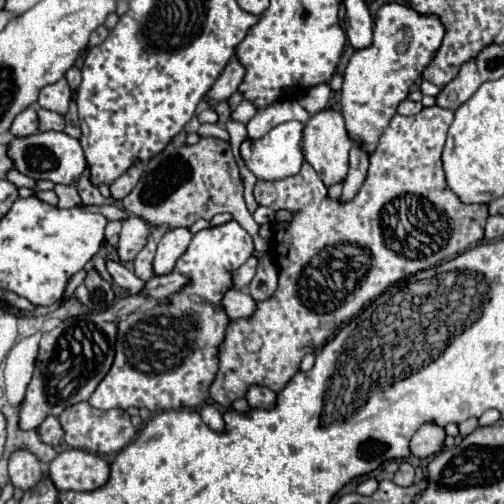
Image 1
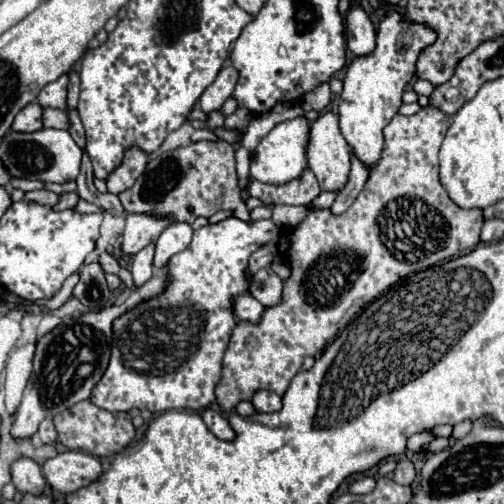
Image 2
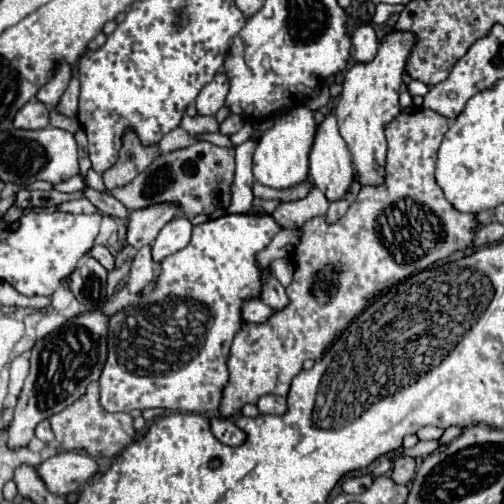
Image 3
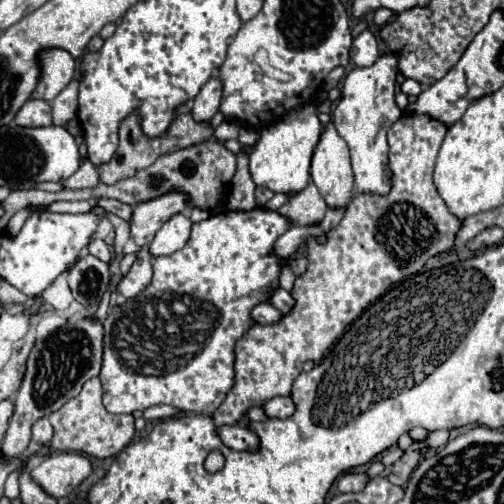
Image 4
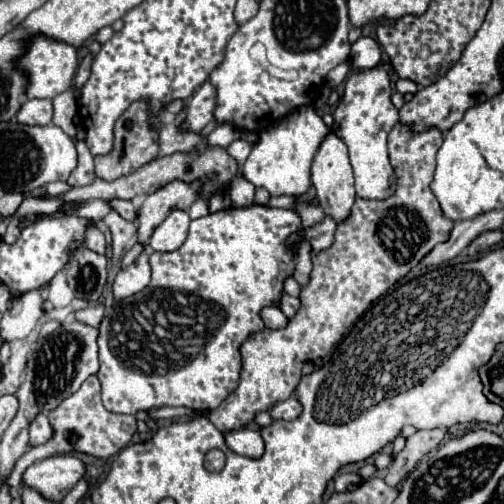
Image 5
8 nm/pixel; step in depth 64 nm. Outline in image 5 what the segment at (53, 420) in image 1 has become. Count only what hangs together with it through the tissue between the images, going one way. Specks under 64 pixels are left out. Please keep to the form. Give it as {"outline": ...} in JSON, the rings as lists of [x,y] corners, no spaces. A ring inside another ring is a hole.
{"outline":[[[44,414],[36,416],[30,424],[30,444],[32,446],[38,446],[38,444],[44,444],[52,438],[52,426],[48,422],[48,418]]]}

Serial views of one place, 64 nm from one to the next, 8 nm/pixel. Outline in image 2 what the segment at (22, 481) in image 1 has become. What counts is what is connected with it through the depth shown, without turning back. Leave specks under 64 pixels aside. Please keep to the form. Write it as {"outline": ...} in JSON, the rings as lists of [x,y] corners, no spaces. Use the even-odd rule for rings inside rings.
{"outline":[[[18,458],[16,462],[12,462],[10,472],[12,472],[12,484],[24,494],[26,492],[40,494],[46,486],[42,468],[32,458]]]}

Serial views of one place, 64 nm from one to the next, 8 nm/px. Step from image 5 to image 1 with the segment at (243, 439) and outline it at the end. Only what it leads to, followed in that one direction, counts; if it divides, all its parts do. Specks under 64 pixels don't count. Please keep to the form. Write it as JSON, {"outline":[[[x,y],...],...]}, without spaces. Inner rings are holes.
{"outline":[[[204,404],[200,408],[200,414],[202,414],[202,420],[216,432],[220,432],[220,428],[224,428],[224,420],[222,420],[222,414],[220,410],[216,410],[212,404]]]}

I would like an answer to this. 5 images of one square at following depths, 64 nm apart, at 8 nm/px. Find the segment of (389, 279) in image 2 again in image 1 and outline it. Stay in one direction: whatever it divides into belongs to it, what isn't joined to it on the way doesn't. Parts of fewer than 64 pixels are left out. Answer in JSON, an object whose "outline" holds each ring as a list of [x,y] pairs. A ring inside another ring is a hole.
{"outline":[[[432,106],[432,108],[422,108],[422,112],[414,114],[414,116],[400,116],[396,114],[390,124],[384,128],[382,136],[380,136],[380,142],[376,146],[376,150],[370,154],[370,168],[368,168],[368,174],[366,174],[366,180],[362,184],[362,188],[358,190],[358,194],[350,200],[350,202],[342,202],[342,200],[332,200],[328,196],[328,188],[324,186],[324,182],[318,178],[316,170],[304,162],[302,164],[302,170],[296,174],[296,176],[288,176],[288,178],[282,178],[282,180],[258,180],[256,186],[254,186],[254,198],[260,206],[268,206],[272,208],[274,212],[278,210],[288,210],[292,214],[290,220],[286,222],[278,222],[274,226],[274,236],[272,238],[286,238],[284,244],[278,244],[274,254],[276,254],[276,264],[278,264],[278,288],[274,290],[274,294],[268,298],[268,300],[262,300],[256,304],[256,310],[252,316],[248,318],[240,318],[240,320],[230,320],[228,328],[226,328],[226,336],[222,340],[222,344],[218,346],[218,372],[216,372],[216,378],[210,386],[210,398],[214,402],[218,402],[220,406],[224,408],[230,408],[230,404],[236,400],[236,398],[244,398],[246,390],[252,386],[252,384],[258,384],[258,386],[266,386],[266,388],[272,388],[274,392],[278,392],[280,388],[284,388],[288,384],[288,380],[300,370],[300,362],[304,358],[304,354],[308,352],[308,348],[314,348],[316,342],[322,342],[326,340],[328,336],[334,334],[334,330],[338,330],[344,322],[352,320],[356,314],[360,314],[364,310],[364,306],[374,300],[376,296],[380,296],[380,292],[384,292],[388,286],[396,284],[398,280],[404,280],[420,270],[426,270],[426,268],[432,268],[436,264],[440,264],[442,260],[446,258],[454,258],[458,252],[464,252],[466,248],[470,248],[472,244],[484,240],[484,226],[486,226],[486,220],[488,220],[488,206],[486,204],[464,204],[446,184],[446,176],[444,176],[444,168],[442,168],[442,148],[446,144],[446,136],[448,136],[448,128],[450,124],[454,122],[454,112],[452,110],[446,110],[446,108],[440,108],[440,106]]]}

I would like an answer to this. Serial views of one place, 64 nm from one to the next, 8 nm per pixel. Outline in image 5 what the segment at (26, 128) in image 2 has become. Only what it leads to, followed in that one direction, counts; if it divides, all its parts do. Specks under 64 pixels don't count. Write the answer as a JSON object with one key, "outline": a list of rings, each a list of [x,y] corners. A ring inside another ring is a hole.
{"outline":[[[26,100],[16,114],[20,124],[44,126],[52,122],[52,102],[50,100]]]}

